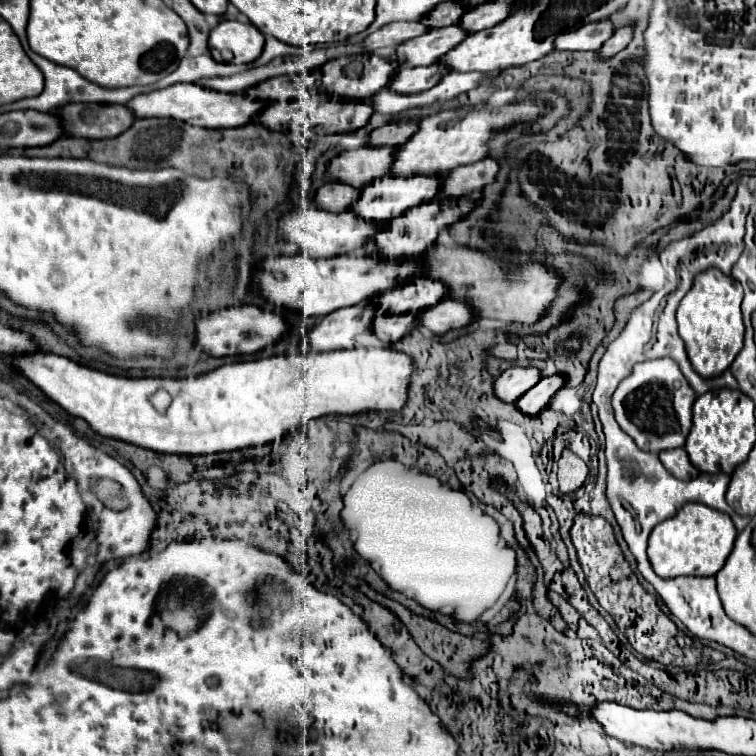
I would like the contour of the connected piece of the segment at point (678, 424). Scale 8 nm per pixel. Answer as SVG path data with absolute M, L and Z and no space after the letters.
M672 358L646 360L636 364L632 376L622 380L612 396L612 408L620 428L634 438L638 448L646 452L662 452L680 448L692 426L692 404L696 400L694 390L682 376L678 364Z

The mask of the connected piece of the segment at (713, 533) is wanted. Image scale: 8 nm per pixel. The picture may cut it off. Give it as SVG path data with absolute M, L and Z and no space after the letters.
M690 502L674 518L660 522L648 540L648 558L660 578L676 576L714 576L732 552L736 528L728 514Z

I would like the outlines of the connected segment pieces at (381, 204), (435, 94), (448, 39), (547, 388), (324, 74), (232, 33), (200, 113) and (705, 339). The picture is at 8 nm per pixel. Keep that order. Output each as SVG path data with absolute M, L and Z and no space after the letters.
M386 176L382 180L374 180L370 186L362 188L360 198L354 202L354 206L350 208L352 212L356 212L358 216L366 218L366 220L392 220L402 216L406 210L430 202L434 200L440 192L442 192L442 180L444 176Z
M450 72L444 76L444 82L440 82L438 86L420 92L420 94L412 94L408 96L408 108L418 108L424 104L432 104L434 100L450 100L462 92L468 92L472 88L478 86L478 82L484 76L492 76L498 72L490 72L490 74L482 74L482 72Z
M458 24L448 28L434 28L428 34L416 36L400 44L390 58L400 60L406 66L428 66L436 62L438 56L450 52L450 48L456 48L466 38L466 34L468 32Z
M554 374L554 376L546 376L542 378L534 388L530 388L530 392L526 392L518 402L516 406L526 412L526 414L538 414L540 410L544 410L550 400L556 396L556 392L560 388L566 386L566 378L562 374Z
M376 54L344 56L344 58L336 58L336 60L326 62L322 68L318 68L314 72L314 78L316 78L318 90L322 90L322 92L346 96L346 98L352 98L352 100L364 100L364 98L372 98L378 90L386 88L398 66L400 66L398 62L386 60L386 58L376 56Z
M222 20L210 32L210 51L230 50L234 54L232 64L254 62L262 54L262 48L264 48L264 34L252 24Z
M174 84L164 90L154 90L150 94L140 94L132 98L128 104L138 118L176 118L194 126L204 128L236 128L252 122L252 118L262 112L266 104L254 104L254 100L246 100L242 94L224 94L204 88L200 84Z
M710 268L696 276L694 286L684 296L678 306L678 332L690 352L690 362L694 370L704 378L720 376L730 368L744 342L744 324L740 314L742 304L742 286L736 280L730 280L716 268Z

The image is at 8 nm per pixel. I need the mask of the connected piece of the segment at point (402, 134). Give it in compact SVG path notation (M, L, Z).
M398 120L398 122L390 122L382 128L376 128L374 132L370 132L370 144L378 144L378 146L400 146L404 144L404 140L410 140L410 136L418 130L418 120Z

